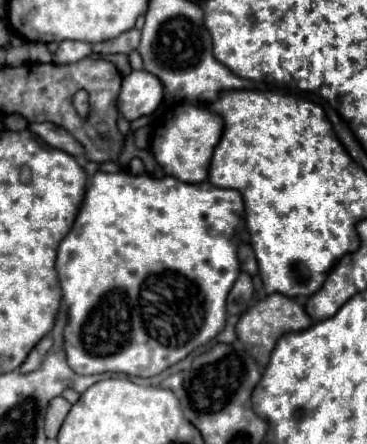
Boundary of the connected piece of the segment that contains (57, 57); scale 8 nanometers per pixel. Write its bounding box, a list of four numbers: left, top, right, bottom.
[53,41,91,63]

